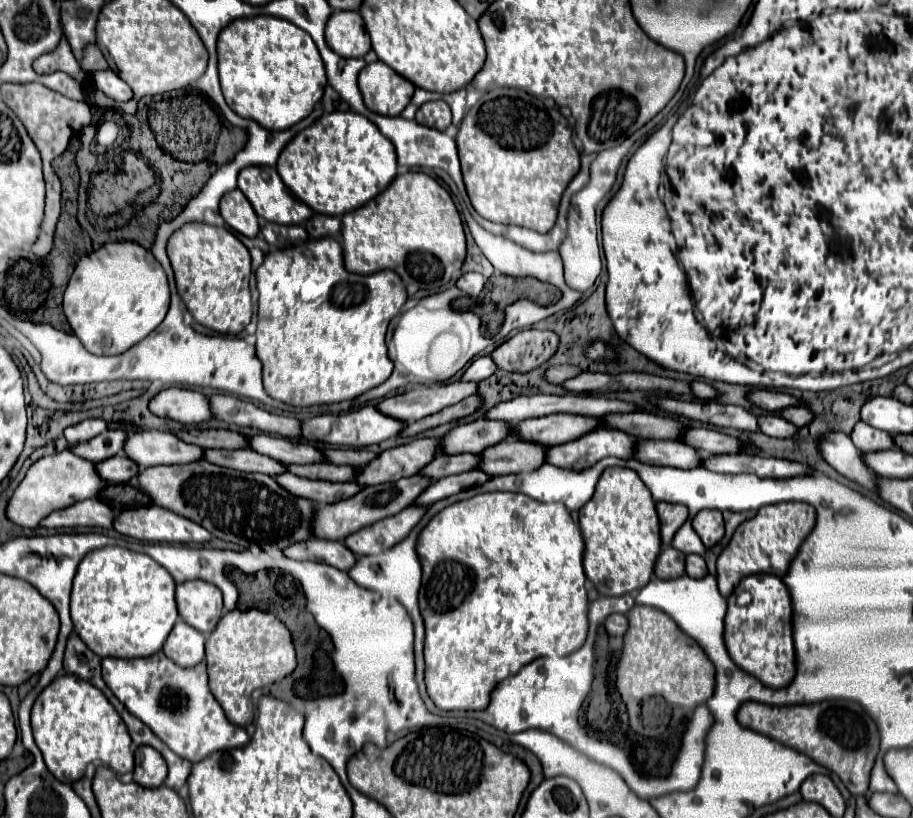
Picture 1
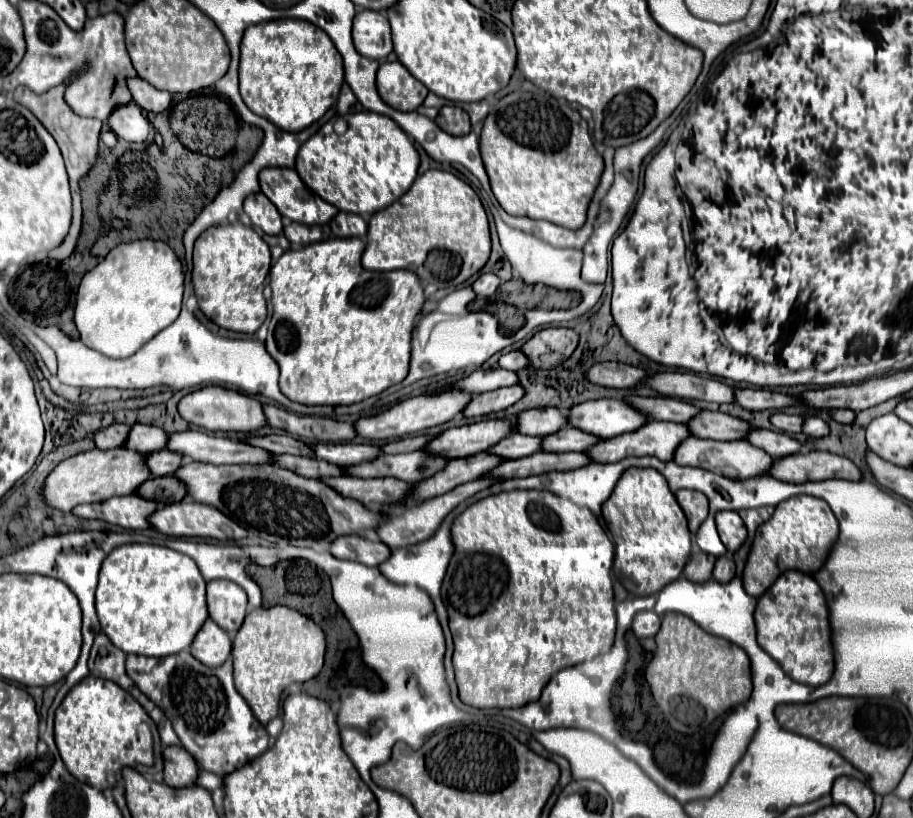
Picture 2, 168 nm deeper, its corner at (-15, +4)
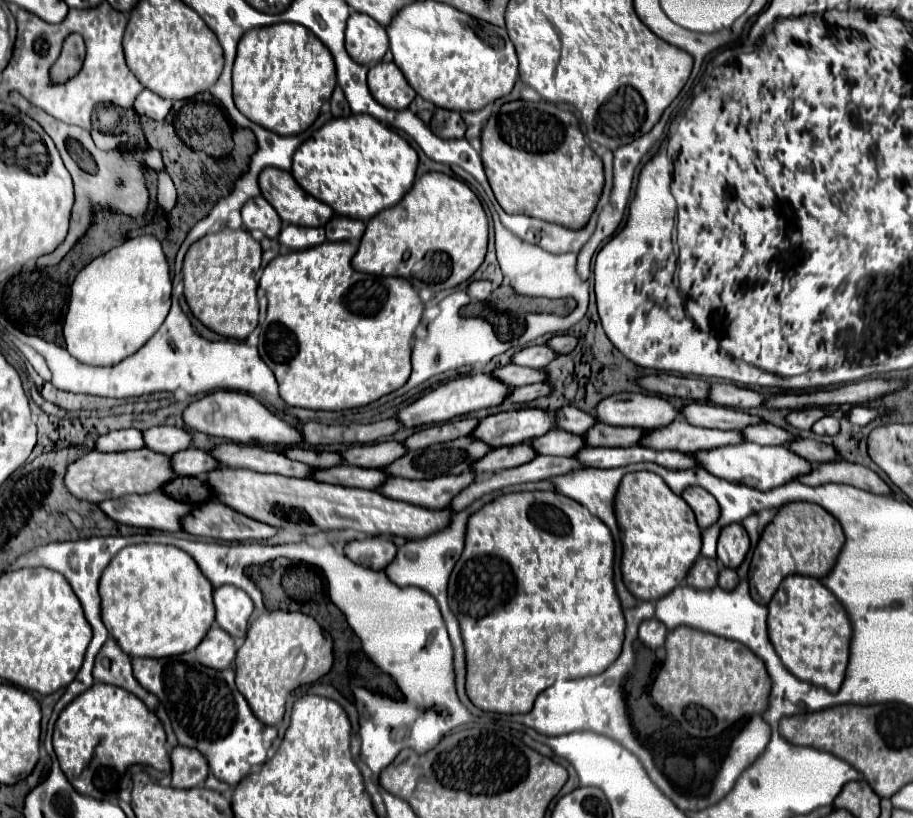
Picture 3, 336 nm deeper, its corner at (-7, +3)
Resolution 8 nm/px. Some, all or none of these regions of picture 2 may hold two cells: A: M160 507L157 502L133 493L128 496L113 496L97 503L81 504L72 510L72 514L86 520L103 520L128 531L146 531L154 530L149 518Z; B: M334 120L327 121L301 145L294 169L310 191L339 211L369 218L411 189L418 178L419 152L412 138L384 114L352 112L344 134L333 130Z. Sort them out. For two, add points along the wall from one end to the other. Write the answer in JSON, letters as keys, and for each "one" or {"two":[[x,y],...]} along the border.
{"A":"one","B":"one"}

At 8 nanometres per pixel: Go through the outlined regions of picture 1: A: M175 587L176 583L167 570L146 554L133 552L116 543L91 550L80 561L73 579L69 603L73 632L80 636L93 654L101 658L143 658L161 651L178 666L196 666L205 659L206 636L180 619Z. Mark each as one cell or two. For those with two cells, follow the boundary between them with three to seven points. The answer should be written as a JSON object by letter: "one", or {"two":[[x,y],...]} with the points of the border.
{"A":{"two":[[179,617],[171,627],[160,648],[161,650]]}}

